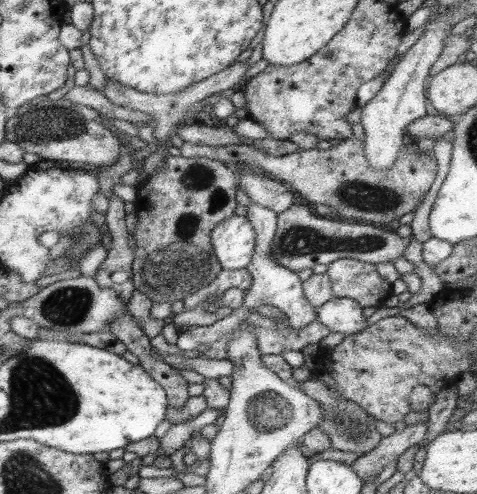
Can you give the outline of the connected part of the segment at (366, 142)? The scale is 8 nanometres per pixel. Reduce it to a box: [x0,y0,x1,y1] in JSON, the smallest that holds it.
[361,10,451,168]

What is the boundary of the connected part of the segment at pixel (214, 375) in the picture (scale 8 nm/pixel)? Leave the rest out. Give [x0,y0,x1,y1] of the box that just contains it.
[163,354,233,380]

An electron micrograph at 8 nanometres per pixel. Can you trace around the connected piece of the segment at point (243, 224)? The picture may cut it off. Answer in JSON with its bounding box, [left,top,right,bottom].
[211,216,255,270]

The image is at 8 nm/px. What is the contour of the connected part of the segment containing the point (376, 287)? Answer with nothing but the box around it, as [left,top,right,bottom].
[327,258,391,306]

